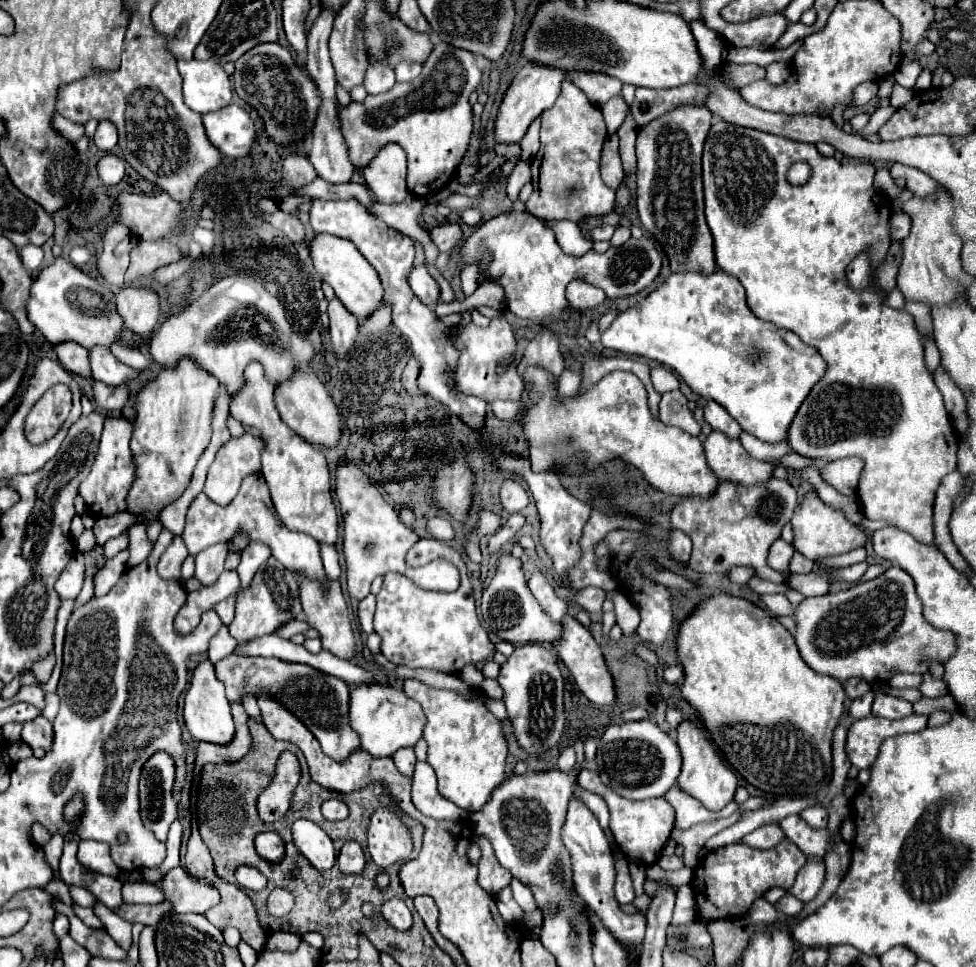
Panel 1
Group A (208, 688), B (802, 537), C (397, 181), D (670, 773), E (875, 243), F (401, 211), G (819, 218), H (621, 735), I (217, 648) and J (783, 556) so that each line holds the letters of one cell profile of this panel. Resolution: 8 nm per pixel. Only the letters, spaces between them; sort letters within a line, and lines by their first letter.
A
B
C
D H
E G
F
I
J

